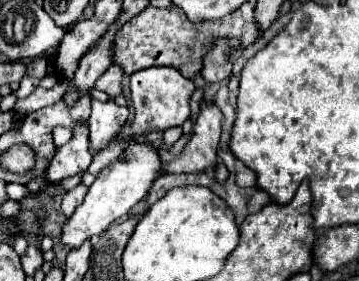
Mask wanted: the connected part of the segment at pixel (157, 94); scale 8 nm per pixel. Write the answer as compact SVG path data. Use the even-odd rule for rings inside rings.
M159 66L159 68L147 68L131 74L135 120L121 130L119 138L135 138L137 134L143 134L151 128L165 130L165 128L181 126L189 118L189 98L193 92L195 92L195 84L175 68Z

